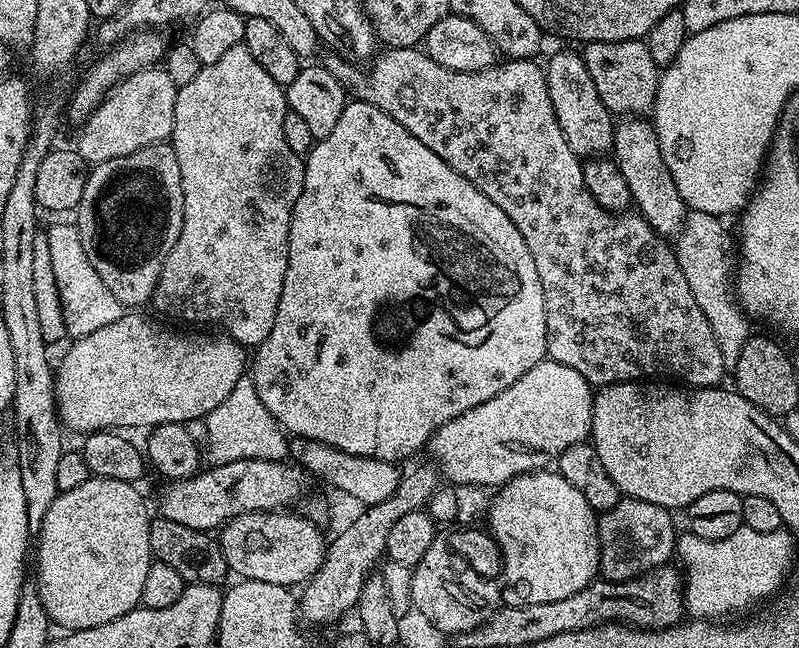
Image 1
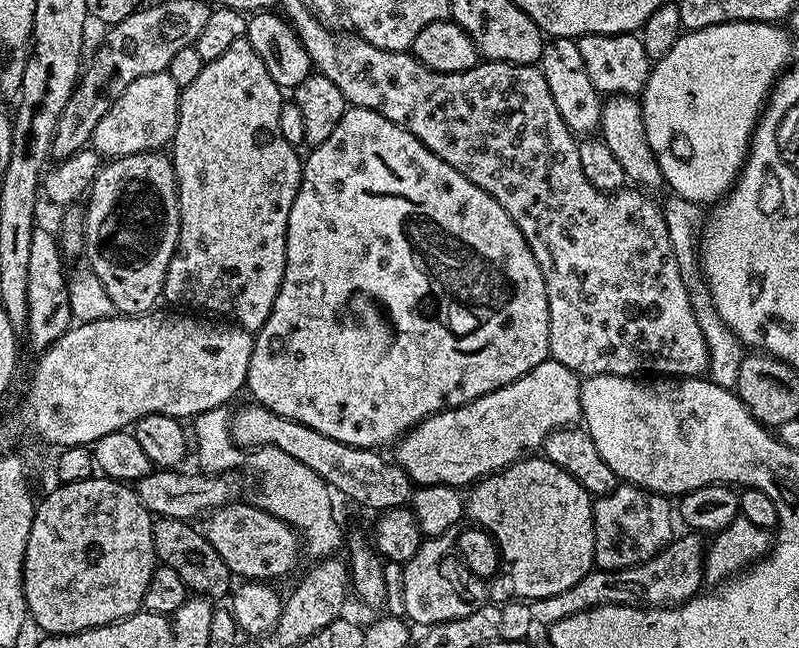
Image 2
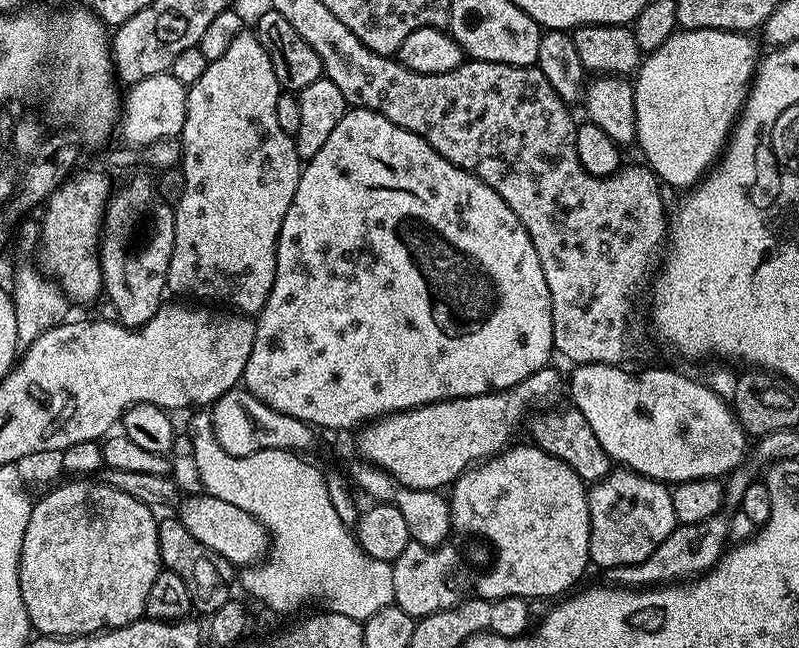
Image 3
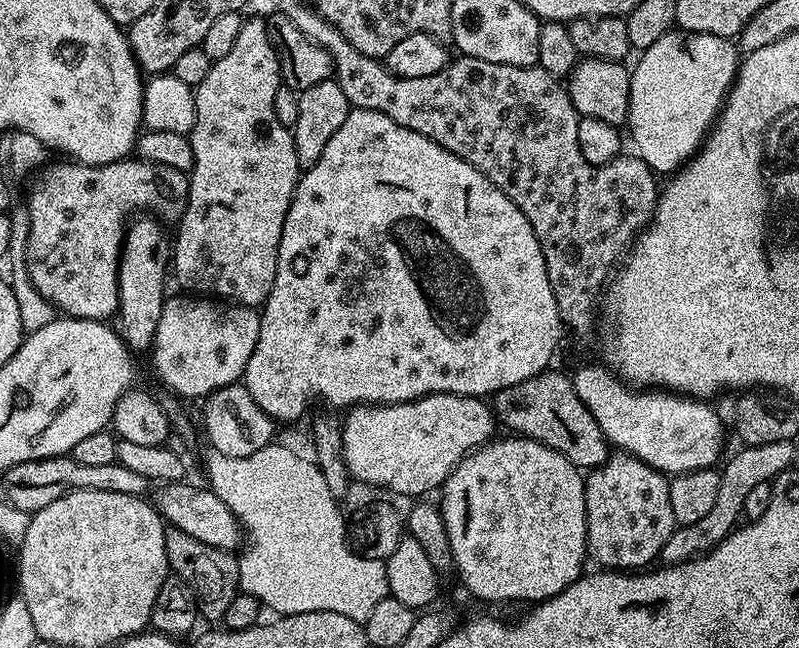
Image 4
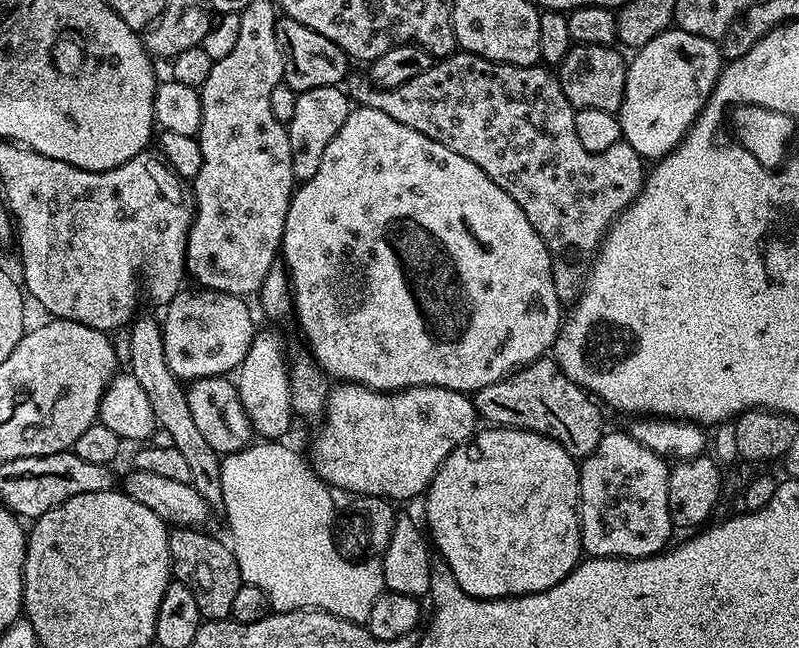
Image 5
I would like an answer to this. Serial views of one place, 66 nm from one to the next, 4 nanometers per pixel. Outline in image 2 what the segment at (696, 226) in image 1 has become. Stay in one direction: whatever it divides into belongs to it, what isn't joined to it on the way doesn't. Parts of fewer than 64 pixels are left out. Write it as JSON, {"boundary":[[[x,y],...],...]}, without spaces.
{"boundary":[[[671,193],[661,203],[661,212],[666,218],[667,230],[670,233],[671,246],[678,261],[679,273],[690,294],[691,309],[706,338],[708,348],[708,378],[723,388],[735,389],[738,380],[739,367],[744,361],[746,350],[736,335],[722,322],[717,308],[713,304],[708,286],[703,281],[703,273],[699,268],[698,236],[696,229],[702,222],[702,210],[699,205],[689,202],[676,193]]]}

